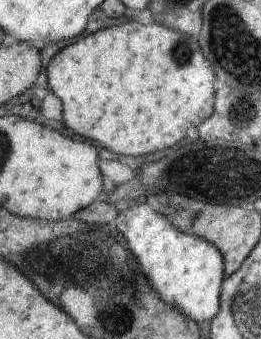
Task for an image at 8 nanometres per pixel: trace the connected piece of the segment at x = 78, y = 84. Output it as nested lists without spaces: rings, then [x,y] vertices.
[[[127,20],[120,25],[114,25],[99,29],[85,37],[76,39],[74,43],[63,47],[58,53],[55,53],[49,60],[48,67],[46,67],[46,78],[49,91],[52,92],[60,101],[62,101],[62,125],[74,131],[76,135],[84,137],[84,139],[90,139],[90,141],[96,141],[100,143],[102,147],[110,147],[116,155],[138,157],[144,154],[157,152],[166,147],[174,148],[181,142],[185,141],[186,129],[190,127],[197,127],[202,121],[208,119],[212,115],[216,79],[214,73],[212,73],[212,67],[210,63],[204,59],[198,43],[188,37],[188,35],[182,35],[182,33],[176,33],[172,29],[166,29],[164,25],[156,25],[152,23],[150,25],[140,24],[138,22]]]

